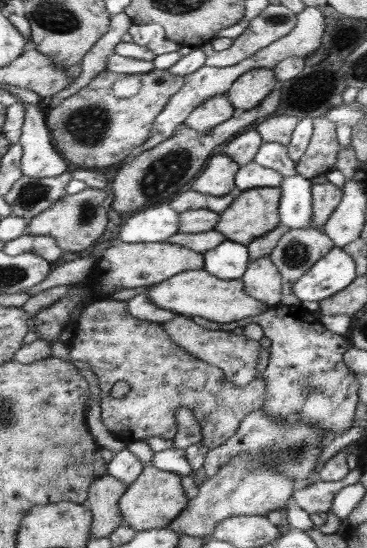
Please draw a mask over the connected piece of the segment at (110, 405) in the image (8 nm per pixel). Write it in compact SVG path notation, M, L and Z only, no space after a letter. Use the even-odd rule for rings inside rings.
M98 297L98 300L86 304L76 321L74 336L67 345L70 347L72 360L82 361L90 365L97 375L102 398L101 419L104 427L116 438L129 444L133 441L146 441L148 437L173 439L178 429L176 412L184 406L194 412L194 416L202 426L202 444L214 448L226 442L236 433L239 423L252 411L258 411L264 404L266 383L262 378L254 378L245 386L238 387L226 379L223 371L191 355L186 349L180 348L160 322L140 320L128 312L126 301L113 300L110 297ZM118 381L126 381L130 386L128 394L114 396L112 391Z

